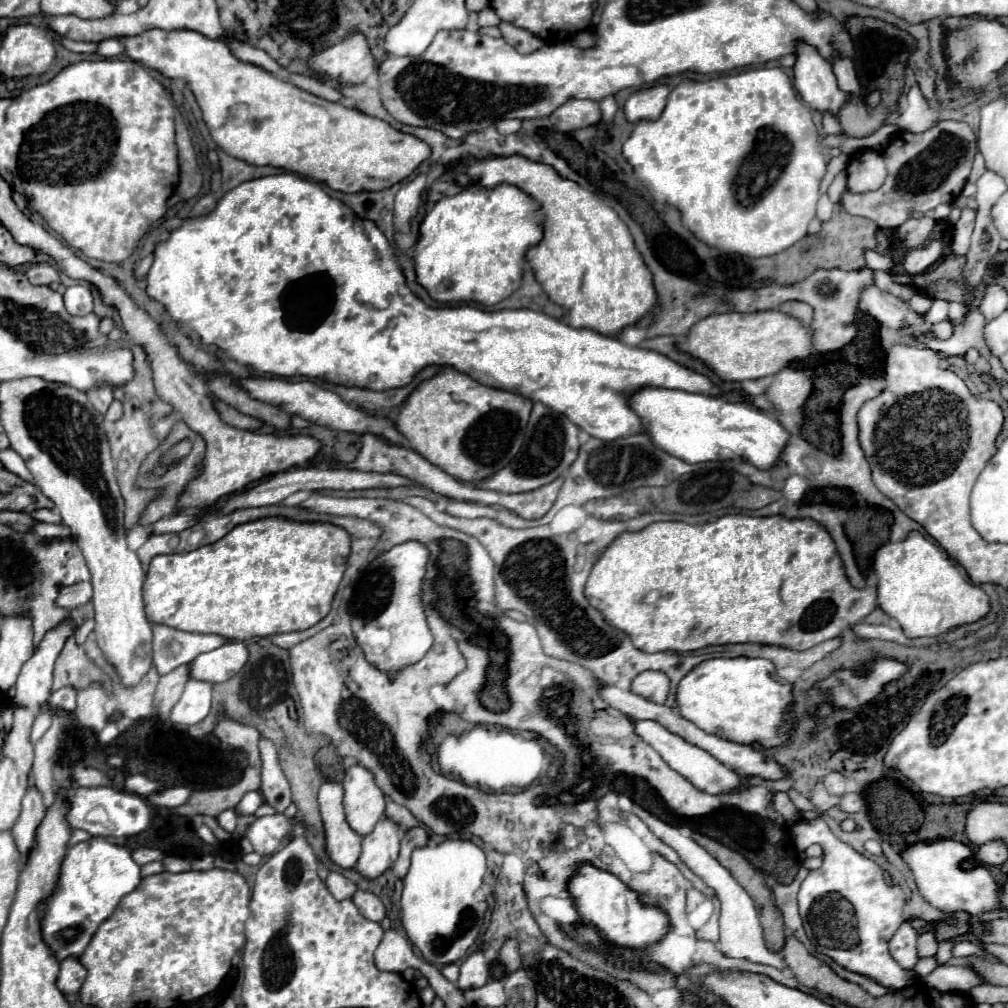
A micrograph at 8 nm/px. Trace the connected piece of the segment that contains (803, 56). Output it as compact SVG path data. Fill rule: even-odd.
M804 40L796 42L794 56L794 88L802 100L814 110L832 110L836 114L848 102L848 94L836 88L832 64L818 52L818 48L806 44Z

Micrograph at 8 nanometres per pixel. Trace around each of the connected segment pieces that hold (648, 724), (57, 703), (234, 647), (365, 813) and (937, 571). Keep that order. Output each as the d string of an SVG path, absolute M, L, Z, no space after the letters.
M632 720L632 726L634 726L634 732L646 744L650 744L666 760L666 764L670 768L674 768L684 778L688 778L696 788L700 788L708 794L720 794L720 792L730 792L730 790L744 784L744 778L740 774L736 774L732 768L724 766L722 762L718 762L714 756L710 756L702 748L698 748L694 744L688 744L682 736L676 736L676 734L668 732L668 728L664 728L662 724L656 724L654 720Z
M70 686L60 688L60 690L52 692L48 704L50 704L50 710L54 710L54 708L62 708L62 710L72 712L72 710L76 708L76 690L70 688Z
M228 642L212 652L204 652L190 662L190 678L202 682L226 682L248 660L248 650L240 642Z
M358 764L346 772L342 786L346 820L358 836L366 836L384 818L384 794L374 784L372 772Z
M918 530L900 542L886 542L874 556L878 576L878 606L896 618L908 638L938 636L950 628L974 622L988 612L988 596L980 586L964 580L948 554Z

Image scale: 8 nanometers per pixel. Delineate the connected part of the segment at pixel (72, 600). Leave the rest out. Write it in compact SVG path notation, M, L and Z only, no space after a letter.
M78 582L78 584L72 584L72 586L60 588L56 604L60 608L74 610L78 606L84 606L90 598L92 598L92 584L90 582Z

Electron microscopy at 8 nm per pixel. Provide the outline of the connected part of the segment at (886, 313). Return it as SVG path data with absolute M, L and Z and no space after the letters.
M874 284L866 286L860 294L860 310L874 316L880 324L896 328L904 336L916 336L916 334L930 334L932 322L940 322L948 318L948 302L946 300L934 300L932 310L922 318L916 312L912 312L900 298L882 292Z

